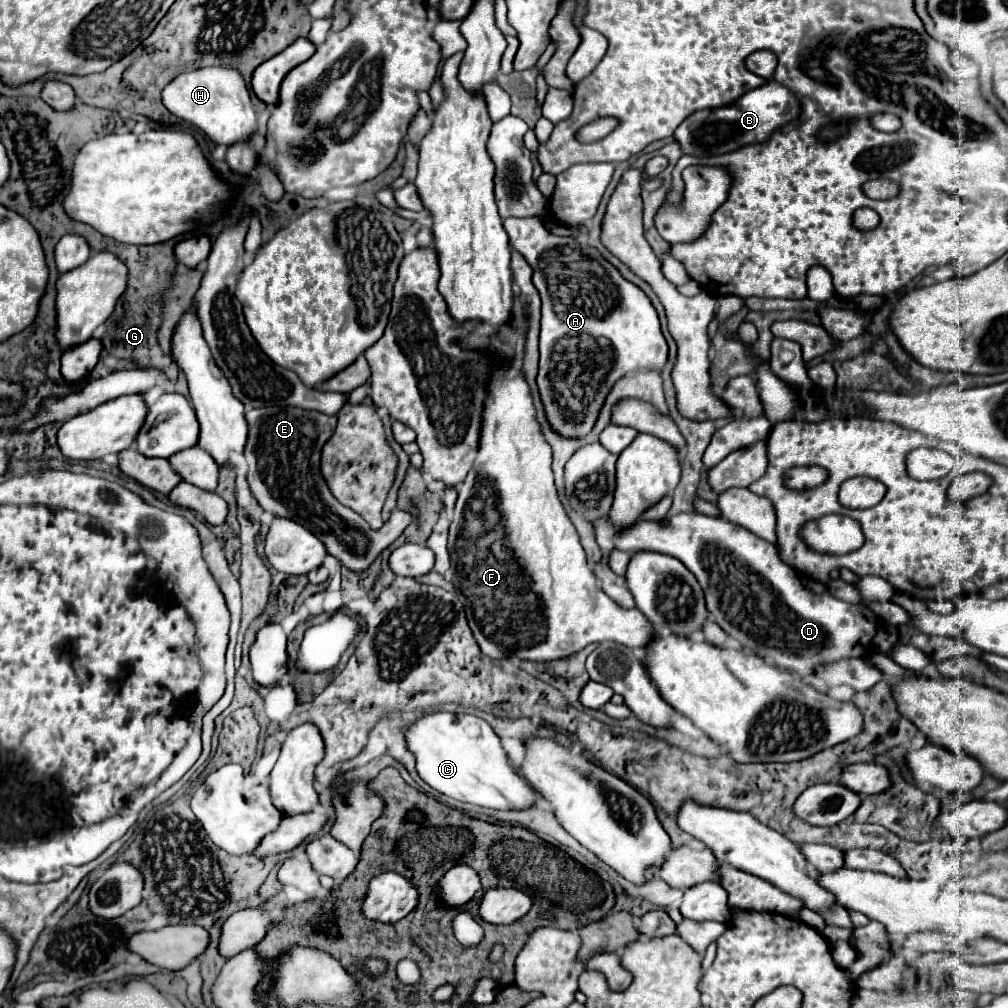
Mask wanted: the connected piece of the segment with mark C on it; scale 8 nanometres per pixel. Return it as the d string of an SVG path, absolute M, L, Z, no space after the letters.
M434 712L406 732L408 748L416 754L420 778L444 796L492 810L528 810L540 804L534 788L510 766L510 758L488 722L472 714Z

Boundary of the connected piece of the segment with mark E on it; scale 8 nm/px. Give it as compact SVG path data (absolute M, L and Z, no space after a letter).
M270 406L248 410L246 420L250 426L244 452L248 462L248 484L260 506L266 512L292 518L306 526L322 540L328 554L338 558L350 570L366 570L414 520L410 512L394 510L390 520L376 532L360 514L342 506L334 498L320 472L322 446L332 438L336 428L336 422L328 422L326 414L294 406Z

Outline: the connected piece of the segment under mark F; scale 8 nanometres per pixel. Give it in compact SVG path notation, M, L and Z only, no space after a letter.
M502 366L490 380L490 398L482 414L480 450L474 460L472 486L458 490L454 520L448 532L452 582L464 604L470 628L482 652L490 658L510 654L520 660L548 662L570 656L592 642L618 642L628 648L646 648L654 640L654 628L636 608L624 610L598 586L588 568L576 528L564 512L552 476L552 450L540 434L536 410L520 366Z

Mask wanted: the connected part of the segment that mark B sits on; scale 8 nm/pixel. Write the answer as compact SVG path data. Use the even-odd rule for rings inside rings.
M770 50L756 51L746 58L745 65L751 72L766 78L766 84L760 88L748 90L730 106L692 112L674 132L684 154L692 154L692 156L724 154L724 152L732 152L744 144L764 142L776 128L784 126L786 122L790 122L798 116L798 102L796 102L794 94L788 88L784 88L782 84L772 80L777 66L777 56L773 52Z

